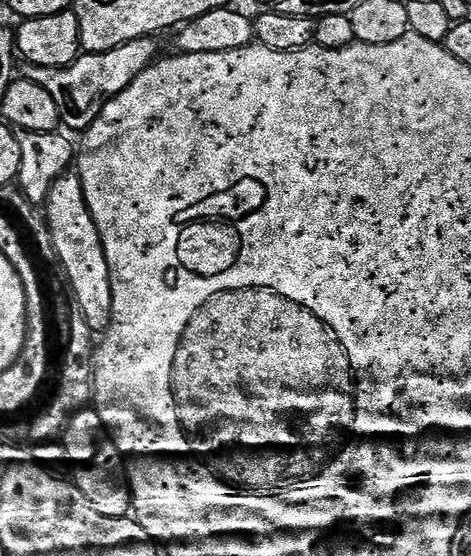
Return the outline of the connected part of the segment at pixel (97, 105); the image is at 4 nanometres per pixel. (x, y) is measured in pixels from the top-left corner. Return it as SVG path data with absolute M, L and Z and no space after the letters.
M143 36L114 46L114 50L84 52L65 68L24 64L22 76L30 82L38 82L38 86L42 86L42 90L48 91L50 98L58 102L60 122L65 129L68 127L76 134L83 134L94 122L94 118L102 114L106 102L122 94L122 90L126 90L126 86L130 86L130 82L134 82L138 74L142 74L150 65L156 63L161 55L158 41L156 36Z

